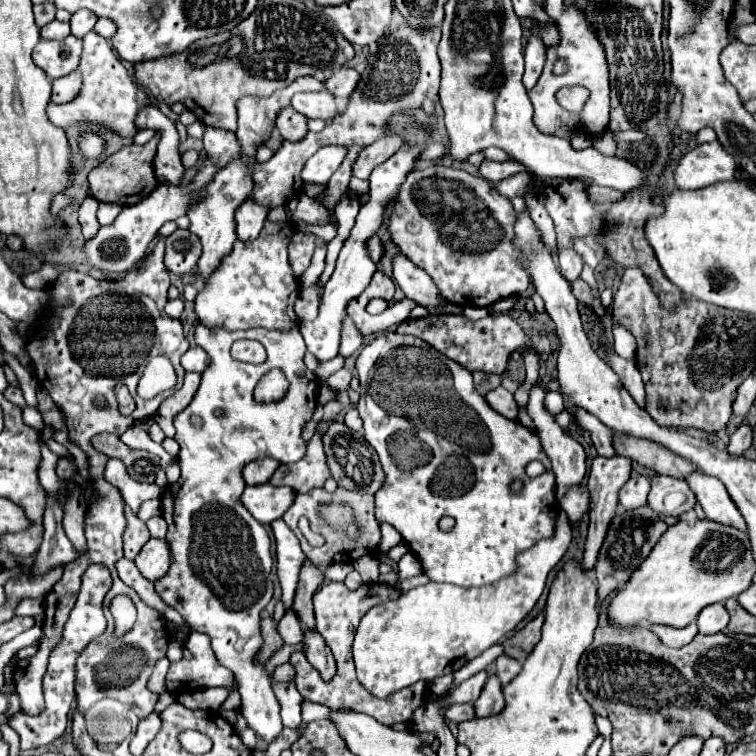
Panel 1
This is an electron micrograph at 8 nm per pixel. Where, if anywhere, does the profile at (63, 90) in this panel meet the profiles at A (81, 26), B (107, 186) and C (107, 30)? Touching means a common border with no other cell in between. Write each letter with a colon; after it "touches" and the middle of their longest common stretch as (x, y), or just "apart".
A: apart
B: apart
C: apart

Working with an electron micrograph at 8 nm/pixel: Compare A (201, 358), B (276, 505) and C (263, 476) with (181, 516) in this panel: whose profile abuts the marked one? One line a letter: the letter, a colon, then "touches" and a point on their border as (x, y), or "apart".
A: touches (207, 354)
B: touches (248, 510)
C: touches (254, 460)

